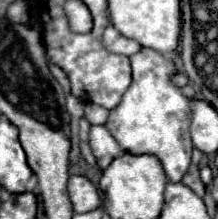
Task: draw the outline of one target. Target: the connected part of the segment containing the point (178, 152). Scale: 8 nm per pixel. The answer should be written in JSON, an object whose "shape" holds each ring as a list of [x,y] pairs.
{"shape":[[[140,49],[132,63],[132,85],[124,93],[118,107],[110,109],[106,129],[130,155],[154,155],[160,159],[168,181],[182,181],[190,167],[190,153],[186,151],[184,137],[190,127],[190,99],[186,99],[170,77],[176,71],[174,63],[154,49]]]}

